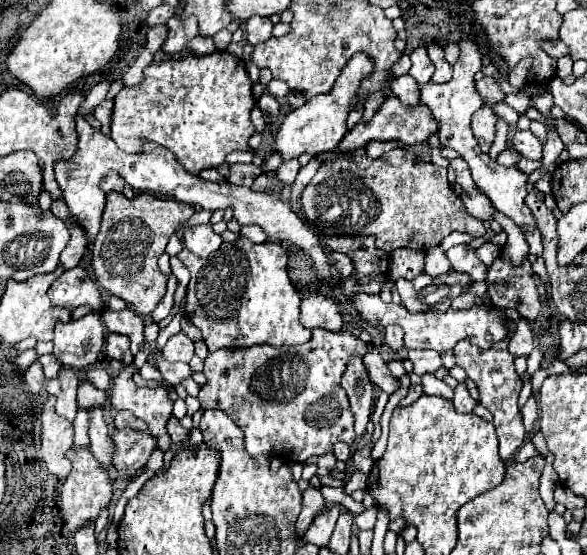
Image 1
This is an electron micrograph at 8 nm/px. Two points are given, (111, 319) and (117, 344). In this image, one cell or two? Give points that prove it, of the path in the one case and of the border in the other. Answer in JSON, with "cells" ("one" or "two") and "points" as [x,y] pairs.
{"cells":"two","points":[[107,333],[126,335],[126,338],[130,339],[130,350],[134,356]]}

